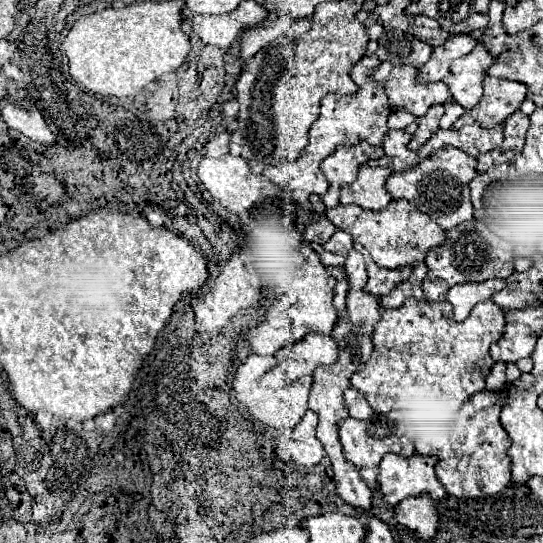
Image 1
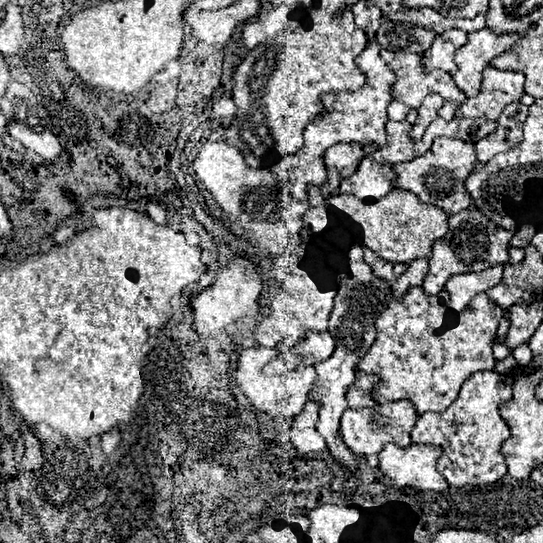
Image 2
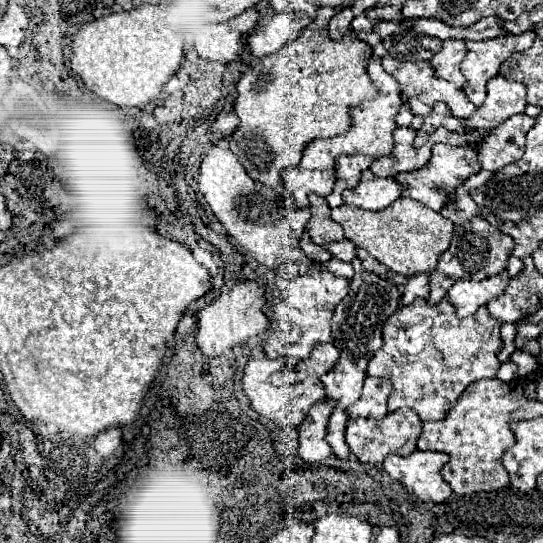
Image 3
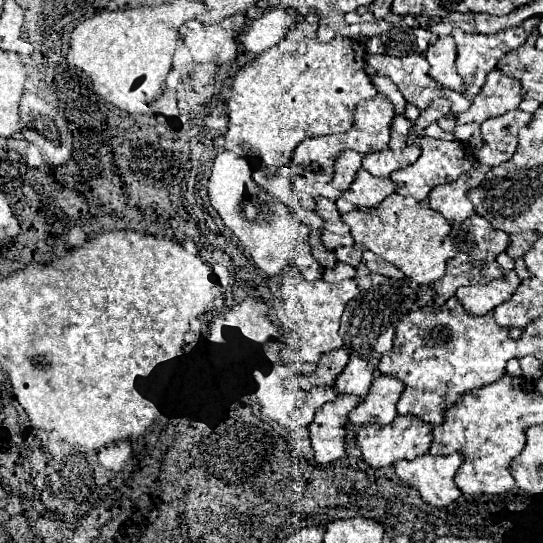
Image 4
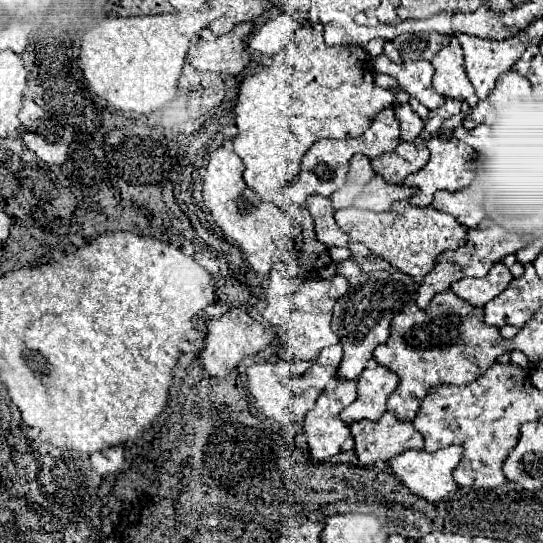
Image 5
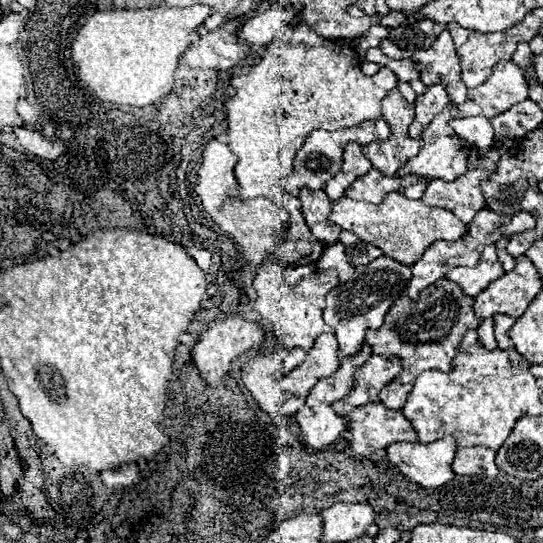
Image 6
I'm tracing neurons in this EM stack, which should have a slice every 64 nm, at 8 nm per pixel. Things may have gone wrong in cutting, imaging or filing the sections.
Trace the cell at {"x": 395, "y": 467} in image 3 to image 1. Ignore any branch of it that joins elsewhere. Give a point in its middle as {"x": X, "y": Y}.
{"x": 398, "y": 478}

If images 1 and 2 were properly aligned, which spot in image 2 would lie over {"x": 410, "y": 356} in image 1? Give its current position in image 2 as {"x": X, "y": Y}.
{"x": 408, "y": 347}

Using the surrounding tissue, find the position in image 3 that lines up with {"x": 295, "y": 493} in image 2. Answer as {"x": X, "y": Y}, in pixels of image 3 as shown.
{"x": 297, "y": 502}

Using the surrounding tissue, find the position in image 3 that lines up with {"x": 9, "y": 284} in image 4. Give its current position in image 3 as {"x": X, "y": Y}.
{"x": 1, "y": 280}

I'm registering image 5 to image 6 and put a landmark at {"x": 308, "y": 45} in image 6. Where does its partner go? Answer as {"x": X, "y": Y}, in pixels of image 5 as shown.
{"x": 317, "y": 54}

